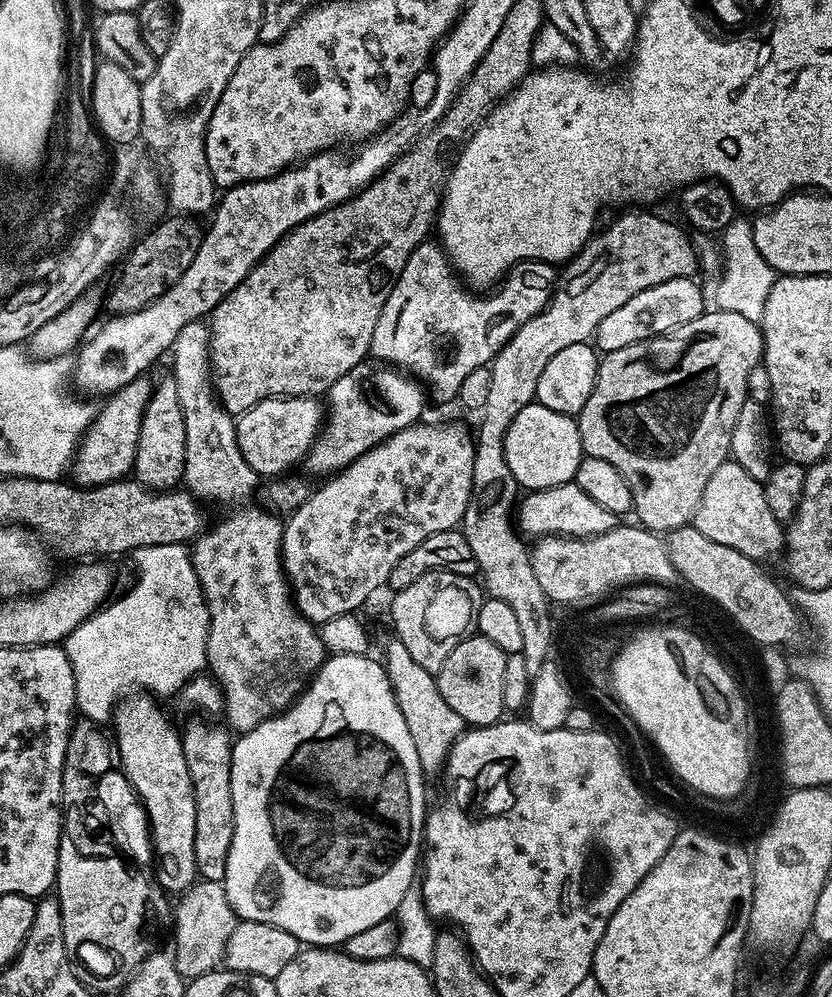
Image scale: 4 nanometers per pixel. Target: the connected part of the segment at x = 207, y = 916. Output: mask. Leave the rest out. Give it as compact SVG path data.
M194 883L179 897L176 904L176 965L178 974L185 981L193 980L195 976L201 976L213 971L223 961L226 942L238 922L236 911L225 899L220 904L200 904L199 883Z

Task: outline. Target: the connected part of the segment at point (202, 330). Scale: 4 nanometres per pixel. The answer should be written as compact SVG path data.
M191 320L178 334L170 349L172 372L170 379L178 390L178 402L184 419L184 478L183 487L197 497L221 500L228 504L232 496L248 492L258 483L250 462L238 450L236 422L233 413L227 412L214 387L212 362L208 350L210 328L200 320Z

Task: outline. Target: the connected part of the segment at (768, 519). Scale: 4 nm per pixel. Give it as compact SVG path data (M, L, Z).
M726 462L710 474L710 482L706 482L706 490L702 490L702 502L692 516L691 527L757 562L765 562L771 556L779 557L784 547L785 531L770 510L770 502L766 502L763 483L750 478L750 474L735 462Z

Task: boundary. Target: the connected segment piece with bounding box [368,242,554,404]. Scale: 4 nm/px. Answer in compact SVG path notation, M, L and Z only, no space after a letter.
M431 242L419 244L410 254L396 285L390 290L390 298L386 298L382 314L378 314L374 338L368 351L385 365L395 366L423 381L430 391L431 399L433 396L440 404L446 403L447 400L455 401L459 397L462 381L474 374L474 370L488 368L497 354L504 349L506 342L510 342L512 335L527 320L542 311L546 303L546 293L554 284L552 271L554 268L549 261L525 260L515 265L503 277L499 285L501 288L493 296L475 296L460 285L459 278L455 276L457 273L454 271L453 261L445 249L443 252L438 245Z

